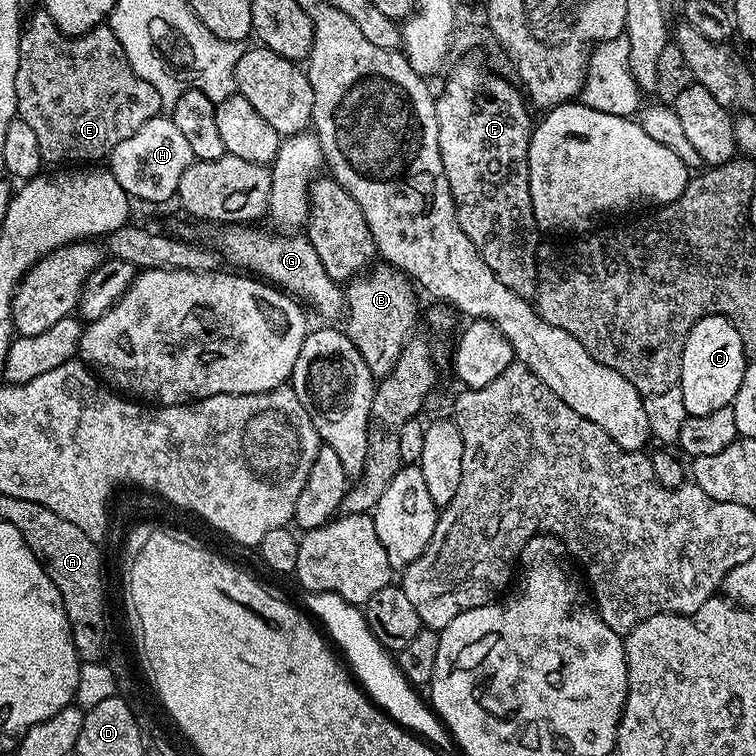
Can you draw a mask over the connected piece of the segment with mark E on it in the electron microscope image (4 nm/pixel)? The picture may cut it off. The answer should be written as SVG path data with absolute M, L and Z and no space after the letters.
M43 10L27 17L20 33L18 78L14 78L16 115L34 130L38 137L41 161L52 166L84 166L88 160L103 161L125 138L146 126L150 118L161 115L161 89L150 86L130 66L122 42L114 38L114 30L107 26L92 28L80 36L65 36L54 18Z

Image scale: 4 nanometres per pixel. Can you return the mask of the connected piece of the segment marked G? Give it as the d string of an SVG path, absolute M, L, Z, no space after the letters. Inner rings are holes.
M228 226L217 238L215 247L225 261L237 264L237 269L247 270L265 281L284 289L301 301L309 300L320 316L336 316L345 311L346 296L341 285L326 274L322 258L304 234L285 234L280 230L263 232L260 226ZM301 296L301 297L300 297ZM304 299L304 300L303 300Z

